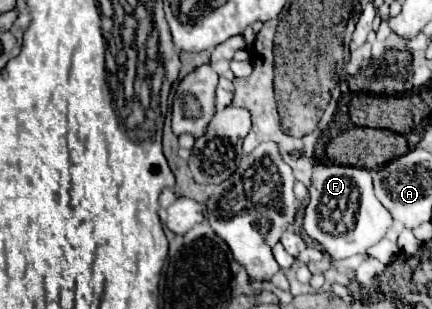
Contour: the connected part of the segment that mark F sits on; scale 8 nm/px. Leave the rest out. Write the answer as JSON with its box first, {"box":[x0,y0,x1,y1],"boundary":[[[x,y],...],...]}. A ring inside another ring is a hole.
{"box":[304,160,392,260],"boundary":[[[314,160],[310,202],[304,214],[304,232],[312,240],[316,240],[332,256],[332,260],[342,260],[342,258],[350,258],[354,254],[366,252],[370,246],[374,246],[386,236],[390,226],[392,226],[392,216],[374,196],[372,176],[366,168]],[[356,198],[360,198],[358,208],[356,208]],[[350,220],[356,220],[356,222],[348,230]]]}

